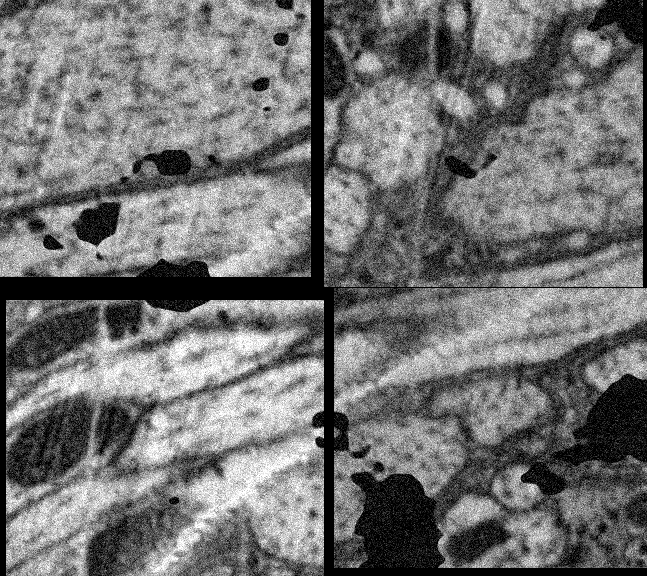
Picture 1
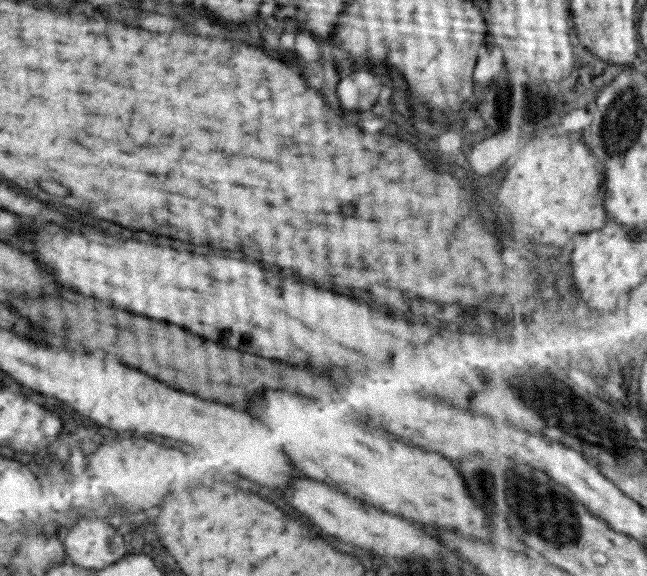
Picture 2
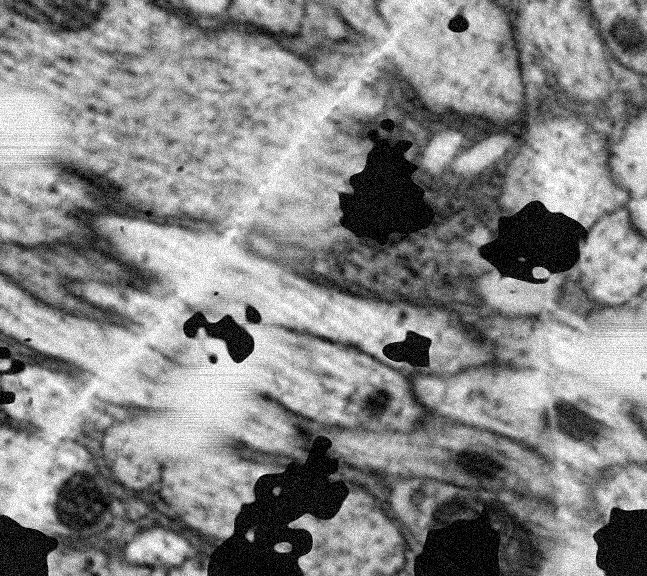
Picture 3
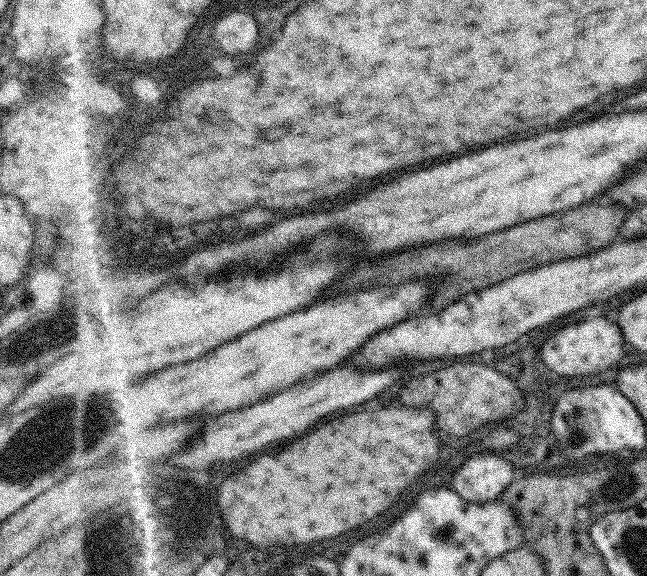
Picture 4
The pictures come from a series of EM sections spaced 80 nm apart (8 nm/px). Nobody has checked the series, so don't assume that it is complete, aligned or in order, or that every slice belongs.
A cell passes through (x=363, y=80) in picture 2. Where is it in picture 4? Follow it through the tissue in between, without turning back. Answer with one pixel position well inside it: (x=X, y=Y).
(x=237, y=32)

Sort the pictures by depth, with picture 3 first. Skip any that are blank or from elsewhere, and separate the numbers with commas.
3, 4, 1, 2

